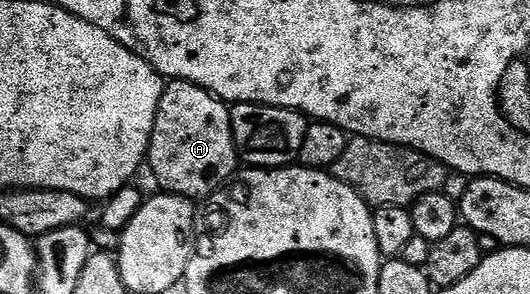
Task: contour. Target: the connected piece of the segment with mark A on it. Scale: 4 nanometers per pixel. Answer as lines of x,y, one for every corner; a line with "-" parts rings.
171,80
163,89
157,110
149,149
149,168
150,164
152,174
163,187
160,189
168,193
207,198
220,191
236,175
237,153
231,133
231,108
196,84

